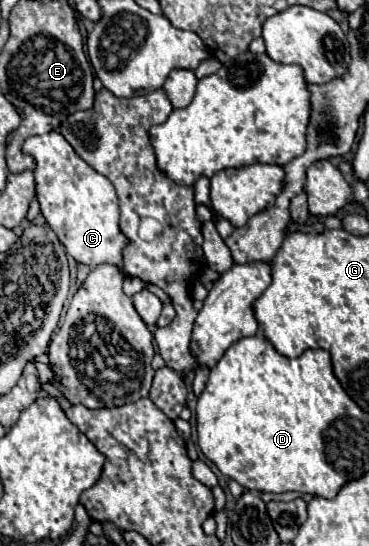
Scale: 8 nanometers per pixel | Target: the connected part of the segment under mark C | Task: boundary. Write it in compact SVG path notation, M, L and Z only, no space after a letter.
M58 132L44 136L30 136L24 146L24 154L36 160L36 198L40 212L46 218L50 230L60 238L66 252L86 266L98 264L122 264L122 248L128 242L118 228L118 198L112 182L92 170Z

